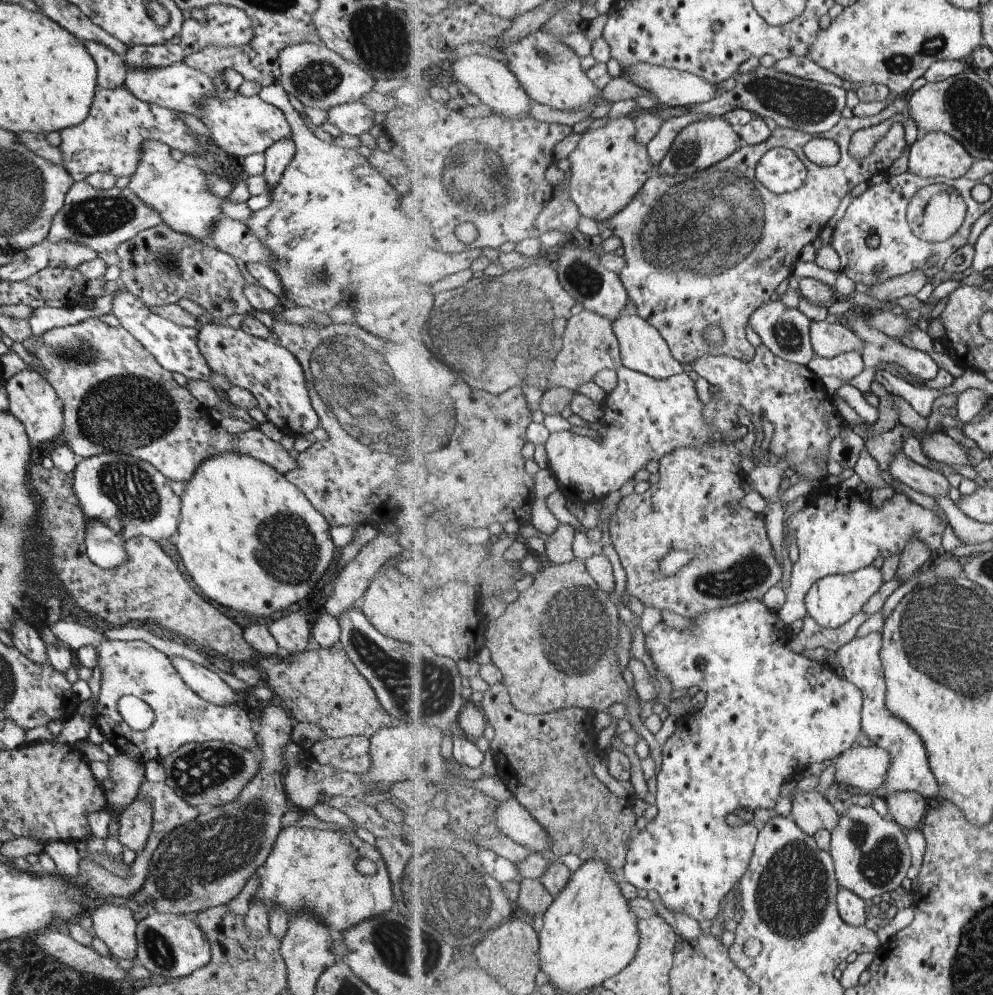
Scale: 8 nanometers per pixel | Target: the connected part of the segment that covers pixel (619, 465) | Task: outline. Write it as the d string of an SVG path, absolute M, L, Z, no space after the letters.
M625 366L617 372L618 385L604 400L604 404L613 412L605 414L605 421L601 422L602 433L560 431L553 433L545 446L550 460L550 470L556 474L559 481L567 483L583 503L601 502L612 492L621 490L629 480L634 480L637 472L647 468L651 460L659 462L670 452L687 447L704 449L714 441L728 442L725 441L725 433L716 431L716 428L706 419L705 404L699 400L695 382L689 378L687 369L681 374L666 379L658 379Z

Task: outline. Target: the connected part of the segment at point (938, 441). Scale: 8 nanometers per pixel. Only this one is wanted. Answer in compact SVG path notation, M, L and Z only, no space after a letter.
M944 431L925 432L920 441L925 456L929 459L944 462L946 464L969 465L967 448L961 446Z

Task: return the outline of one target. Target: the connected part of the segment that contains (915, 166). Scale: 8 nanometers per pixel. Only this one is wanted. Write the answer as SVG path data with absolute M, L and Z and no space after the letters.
M932 132L910 146L907 170L925 179L950 183L965 177L975 159L954 136Z

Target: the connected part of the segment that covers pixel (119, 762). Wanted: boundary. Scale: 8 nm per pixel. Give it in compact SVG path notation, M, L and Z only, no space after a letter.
M123 753L109 757L105 764L108 766L108 778L113 783L110 791L104 791L106 804L128 806L144 781L144 764L133 763Z

